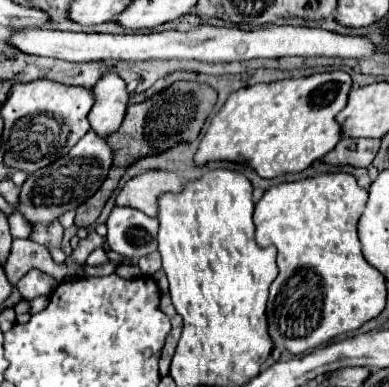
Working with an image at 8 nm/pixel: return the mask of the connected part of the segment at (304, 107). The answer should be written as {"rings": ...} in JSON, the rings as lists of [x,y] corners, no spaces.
{"rings":[[[345,71],[333,73],[317,73],[301,79],[283,79],[275,83],[257,83],[253,87],[245,87],[233,91],[225,101],[223,109],[211,119],[207,133],[201,139],[201,145],[195,153],[197,167],[203,167],[211,161],[245,161],[247,167],[257,171],[263,179],[275,179],[279,175],[301,173],[313,161],[323,159],[339,141],[341,129],[335,121],[335,115],[345,107],[347,95],[351,89],[351,77]]]}

